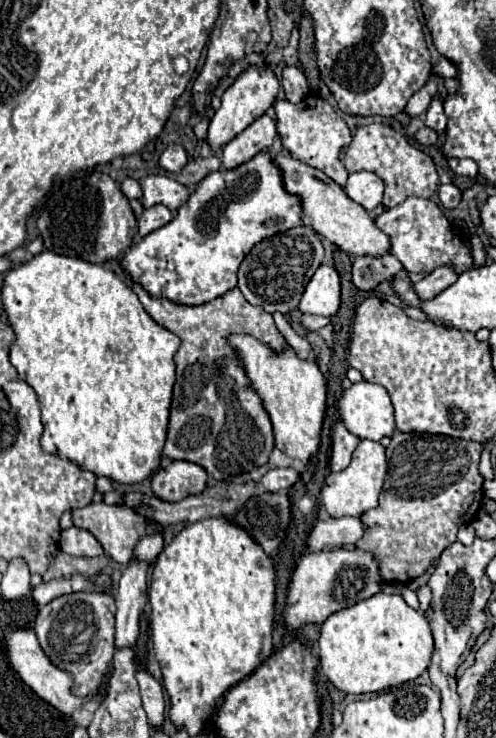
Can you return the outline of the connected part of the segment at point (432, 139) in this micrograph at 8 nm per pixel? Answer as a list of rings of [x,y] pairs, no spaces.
[[[423,127],[423,129],[417,131],[415,139],[417,139],[421,145],[433,145],[433,143],[437,143],[437,133],[435,133],[433,129],[429,129],[429,127]]]

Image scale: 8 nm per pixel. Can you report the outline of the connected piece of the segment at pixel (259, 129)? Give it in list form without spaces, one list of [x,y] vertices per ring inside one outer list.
[[[261,115],[243,133],[239,133],[231,143],[225,145],[223,155],[221,155],[223,165],[227,169],[235,169],[235,167],[247,163],[257,153],[269,149],[275,135],[277,135],[275,121],[267,115]]]

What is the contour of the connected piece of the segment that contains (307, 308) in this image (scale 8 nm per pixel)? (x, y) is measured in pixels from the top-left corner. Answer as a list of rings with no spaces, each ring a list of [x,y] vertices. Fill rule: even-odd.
[[[319,265],[303,291],[299,309],[301,313],[333,317],[339,309],[339,297],[341,297],[341,283],[337,269],[331,265]]]

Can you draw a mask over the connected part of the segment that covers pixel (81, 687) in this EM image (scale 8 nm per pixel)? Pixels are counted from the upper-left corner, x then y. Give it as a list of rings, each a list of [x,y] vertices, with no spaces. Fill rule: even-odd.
[[[81,591],[81,593],[61,595],[49,601],[37,613],[33,629],[51,663],[55,663],[59,669],[73,673],[75,695],[97,693],[99,685],[103,683],[103,677],[109,671],[115,653],[113,647],[115,599],[103,591]],[[101,655],[103,655],[103,663],[97,663]]]

